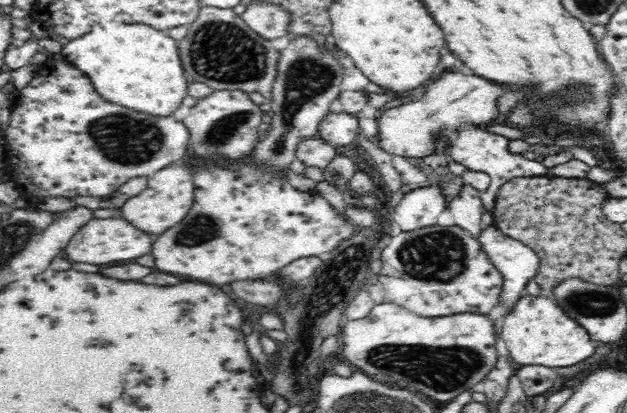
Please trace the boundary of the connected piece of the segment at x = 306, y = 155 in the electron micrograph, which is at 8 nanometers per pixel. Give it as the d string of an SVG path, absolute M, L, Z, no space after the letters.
M321 134L301 138L296 149L296 158L307 167L324 167L335 157L335 144L321 138Z

